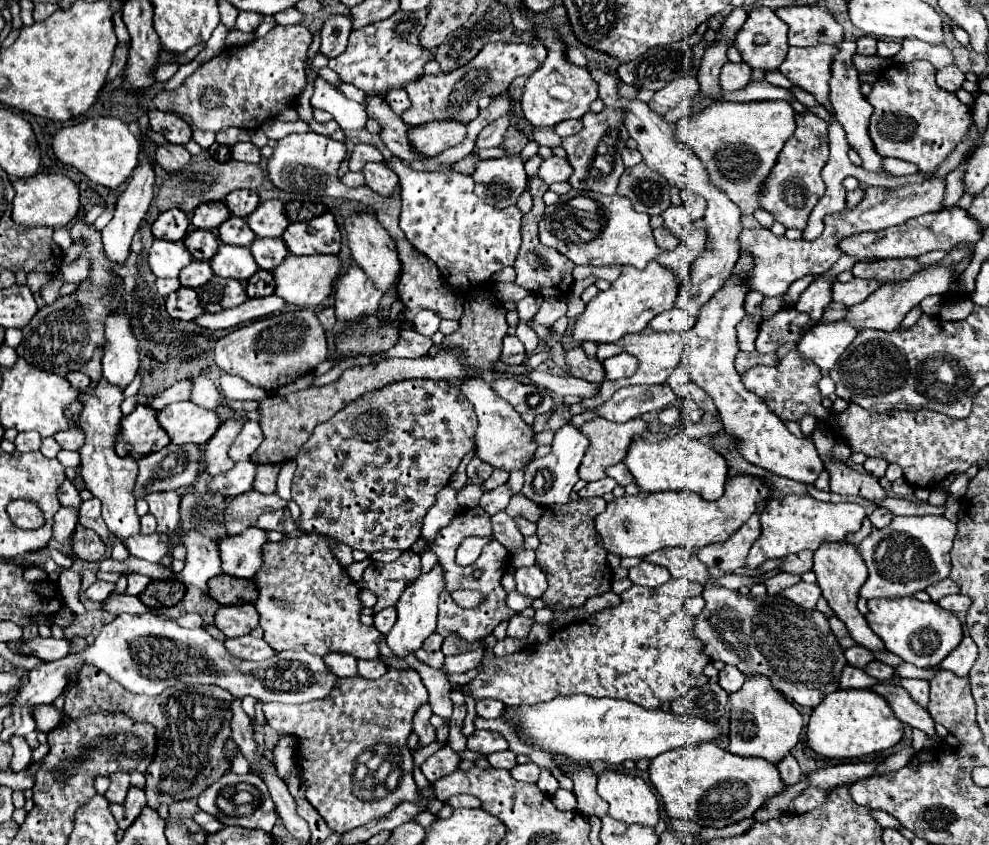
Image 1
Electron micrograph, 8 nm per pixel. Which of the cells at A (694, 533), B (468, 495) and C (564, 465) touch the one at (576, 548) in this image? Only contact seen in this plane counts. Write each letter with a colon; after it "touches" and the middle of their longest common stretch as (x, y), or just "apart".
A: touches (596, 529)
B: apart
C: touches (556, 504)

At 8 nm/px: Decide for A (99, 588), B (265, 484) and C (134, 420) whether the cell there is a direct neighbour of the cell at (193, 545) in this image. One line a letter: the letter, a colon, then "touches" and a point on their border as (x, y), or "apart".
A: apart
B: apart
C: apart

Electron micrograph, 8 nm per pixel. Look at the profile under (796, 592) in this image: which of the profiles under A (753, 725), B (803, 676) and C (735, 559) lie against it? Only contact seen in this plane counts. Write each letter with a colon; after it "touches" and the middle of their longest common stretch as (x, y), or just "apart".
A: apart
B: touches (795, 602)
C: apart

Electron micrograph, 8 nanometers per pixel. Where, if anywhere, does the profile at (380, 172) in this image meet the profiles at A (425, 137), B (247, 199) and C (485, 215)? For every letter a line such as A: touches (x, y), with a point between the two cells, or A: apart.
A: apart
B: apart
C: touches (394, 172)

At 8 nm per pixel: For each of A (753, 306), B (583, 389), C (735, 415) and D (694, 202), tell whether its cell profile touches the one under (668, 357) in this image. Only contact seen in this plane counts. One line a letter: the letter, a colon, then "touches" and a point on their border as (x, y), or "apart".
A: apart
B: touches (599, 392)
C: touches (685, 348)
D: apart

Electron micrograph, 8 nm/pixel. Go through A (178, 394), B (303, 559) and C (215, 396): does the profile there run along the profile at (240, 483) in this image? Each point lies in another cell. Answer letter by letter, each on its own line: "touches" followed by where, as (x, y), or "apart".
A: apart
B: apart
C: apart

